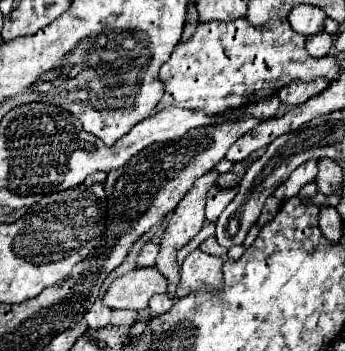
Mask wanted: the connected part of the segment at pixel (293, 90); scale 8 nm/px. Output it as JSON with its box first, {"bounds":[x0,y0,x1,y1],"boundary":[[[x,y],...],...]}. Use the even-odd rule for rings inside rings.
{"bounds":[277,78,329,106],"boundary":[[[317,78],[311,82],[289,82],[277,92],[277,96],[285,106],[299,106],[299,104],[307,102],[309,98],[317,96],[327,86],[329,86],[329,80],[325,80],[325,78]]]}

